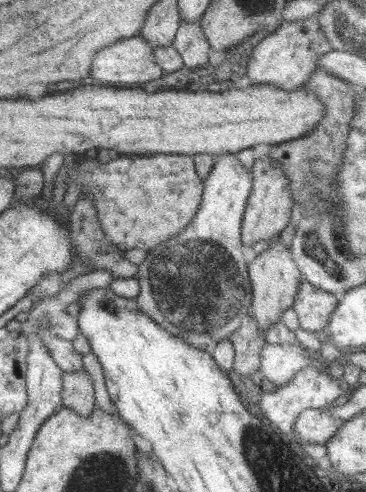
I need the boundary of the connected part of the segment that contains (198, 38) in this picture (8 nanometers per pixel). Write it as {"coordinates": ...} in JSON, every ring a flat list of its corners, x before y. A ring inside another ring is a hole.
{"coordinates":[[182,21,174,46,182,54,187,67,204,67,209,62,212,47,207,39,199,21]]}

